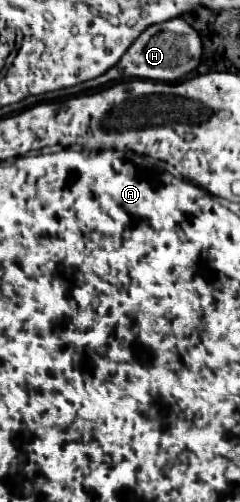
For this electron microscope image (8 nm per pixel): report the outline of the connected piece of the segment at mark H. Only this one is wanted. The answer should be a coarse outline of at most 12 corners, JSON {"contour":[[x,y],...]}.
{"contour":[[183,19],[149,25],[119,65],[51,101],[143,77],[181,81],[201,61],[201,39]]}

